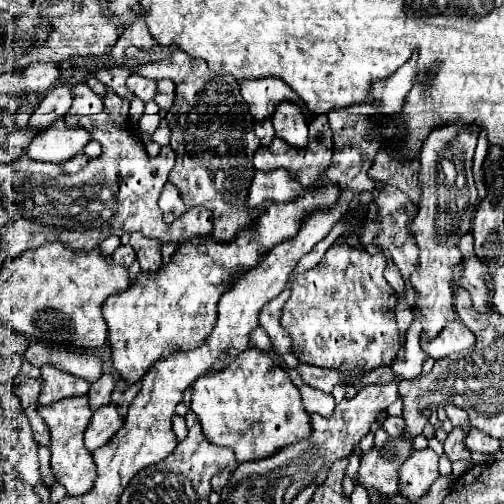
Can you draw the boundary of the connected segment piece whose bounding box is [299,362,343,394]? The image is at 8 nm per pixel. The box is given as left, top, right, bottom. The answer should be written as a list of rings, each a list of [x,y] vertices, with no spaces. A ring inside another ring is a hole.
[[[299,364],[299,374],[303,378],[305,384],[321,390],[321,392],[331,392],[333,386],[343,384],[343,376],[339,374],[339,370],[319,370],[311,364]]]

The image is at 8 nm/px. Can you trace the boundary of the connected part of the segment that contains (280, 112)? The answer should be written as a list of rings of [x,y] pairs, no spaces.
[[[281,102],[275,114],[271,116],[271,122],[275,128],[275,136],[289,140],[293,148],[303,148],[308,145],[308,124],[297,104]]]

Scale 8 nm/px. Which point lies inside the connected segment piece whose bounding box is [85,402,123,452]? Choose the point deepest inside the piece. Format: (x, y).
(105, 421)

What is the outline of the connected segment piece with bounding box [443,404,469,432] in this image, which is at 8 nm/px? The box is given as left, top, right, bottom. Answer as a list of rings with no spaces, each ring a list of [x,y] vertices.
[[[445,404],[443,406],[447,418],[453,422],[453,426],[461,426],[465,432],[469,432],[469,418],[467,418],[467,412],[463,408],[457,408],[453,404]]]

